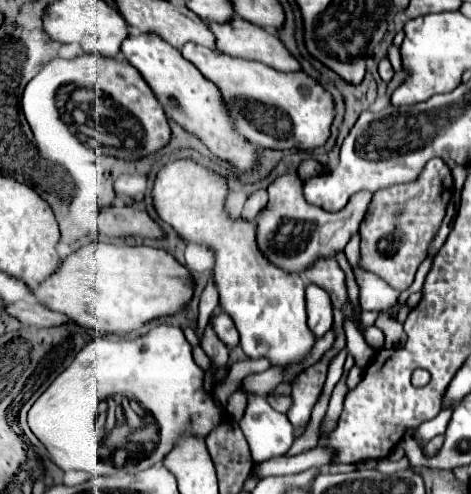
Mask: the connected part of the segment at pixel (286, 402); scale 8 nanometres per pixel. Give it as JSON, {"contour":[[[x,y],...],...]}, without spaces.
{"contour":[[[265,395],[265,399],[279,413],[287,413],[291,409],[291,405],[293,405],[293,397],[291,395]]]}

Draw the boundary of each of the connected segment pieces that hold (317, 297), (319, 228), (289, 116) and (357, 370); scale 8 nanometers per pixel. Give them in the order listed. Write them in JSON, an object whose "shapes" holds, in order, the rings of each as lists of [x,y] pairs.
{"shapes":[[[[307,285],[305,299],[307,299],[307,317],[309,317],[307,325],[315,337],[323,337],[333,327],[331,299],[327,291],[317,285]]],[[[296,171],[279,175],[269,185],[269,203],[257,221],[257,241],[261,251],[265,251],[265,257],[273,259],[277,267],[285,267],[285,271],[297,273],[305,271],[303,267],[309,267],[313,259],[333,257],[339,249],[343,249],[351,235],[359,229],[373,199],[373,193],[357,191],[341,213],[329,215],[325,210],[307,203],[302,188],[303,182]]],[[[185,43],[179,47],[179,53],[185,55],[203,77],[217,85],[233,129],[251,143],[265,149],[313,149],[327,141],[333,121],[333,99],[309,75],[301,71],[283,73],[265,63],[233,57],[225,51],[195,43]]],[[[353,365],[353,367],[349,369],[347,377],[345,377],[345,383],[347,383],[347,389],[349,389],[349,391],[351,391],[351,389],[355,389],[355,387],[359,385],[361,377],[363,377],[363,369],[361,369],[359,365]]]]}

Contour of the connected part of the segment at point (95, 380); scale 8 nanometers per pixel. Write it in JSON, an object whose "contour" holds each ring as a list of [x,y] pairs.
{"contour":[[[163,323],[139,337],[95,337],[33,403],[29,427],[37,435],[41,423],[45,423],[45,449],[53,463],[63,471],[87,471],[91,475],[97,475],[99,471],[99,475],[103,475],[107,473],[107,465],[99,465],[99,469],[95,469],[95,463],[99,461],[99,433],[95,423],[97,405],[101,399],[117,393],[135,399],[149,409],[159,425],[153,453],[133,463],[133,469],[129,467],[129,471],[141,471],[161,463],[181,431],[207,435],[215,423],[221,421],[221,411],[213,405],[211,397],[205,399],[201,383],[203,369],[193,361],[191,345],[179,327]]]}

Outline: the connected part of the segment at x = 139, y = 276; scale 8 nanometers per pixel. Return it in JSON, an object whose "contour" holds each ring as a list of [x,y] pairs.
{"contour":[[[91,241],[73,251],[69,257],[61,259],[59,269],[39,283],[31,295],[41,305],[31,299],[15,301],[9,303],[5,311],[21,323],[35,327],[53,327],[71,319],[101,333],[119,333],[123,329],[139,329],[143,323],[155,317],[171,315],[183,309],[193,295],[193,279],[191,273],[163,249]]]}

